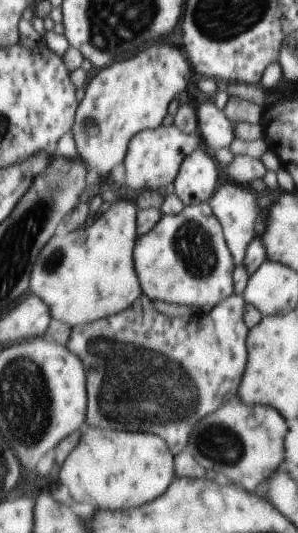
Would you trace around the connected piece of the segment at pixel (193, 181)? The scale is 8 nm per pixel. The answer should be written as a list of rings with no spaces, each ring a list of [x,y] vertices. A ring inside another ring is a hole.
[[[194,149],[180,165],[180,171],[173,183],[173,193],[183,206],[207,202],[212,197],[212,189],[216,183],[216,169],[212,161],[202,153],[202,149]]]

